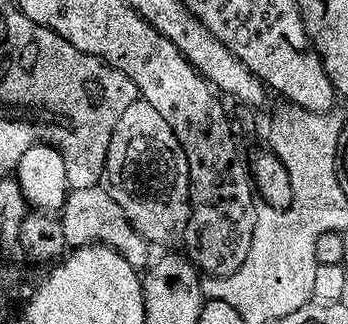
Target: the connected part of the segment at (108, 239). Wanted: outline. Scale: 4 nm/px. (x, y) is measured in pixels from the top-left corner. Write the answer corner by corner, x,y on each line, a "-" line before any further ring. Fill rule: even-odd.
106,188
72,192
67,198
67,206
61,211
61,220
65,239
72,250
86,249
88,245
104,245
107,249
117,251
125,263
140,271
152,264
152,246
129,223
125,211
121,211
121,203
117,203

